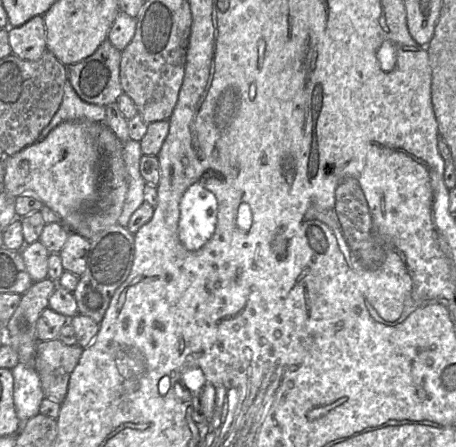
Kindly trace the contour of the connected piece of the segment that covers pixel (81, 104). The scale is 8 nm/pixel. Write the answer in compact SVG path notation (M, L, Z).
M66 80L62 102L50 120L37 137L37 141L46 138L49 132L65 121L90 121L105 124L105 106L99 106L83 101L75 92L72 85Z

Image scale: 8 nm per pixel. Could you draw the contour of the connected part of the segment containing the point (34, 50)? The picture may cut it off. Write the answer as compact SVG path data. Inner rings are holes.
M34 16L19 27L8 27L8 39L12 54L24 60L38 60L47 51L43 16Z

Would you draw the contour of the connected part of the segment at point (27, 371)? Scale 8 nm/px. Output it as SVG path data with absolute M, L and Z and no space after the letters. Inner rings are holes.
M19 362L11 370L14 378L14 406L22 428L30 418L39 414L45 396L33 366Z

